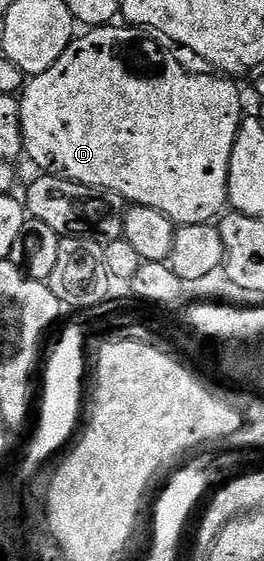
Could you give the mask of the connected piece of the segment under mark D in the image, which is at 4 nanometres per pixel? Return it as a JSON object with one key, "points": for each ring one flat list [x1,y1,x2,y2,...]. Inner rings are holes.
{"points":[[118,26,95,27,82,33,86,35,79,34,70,42,68,49,64,49,64,53,60,53,58,60,48,69,44,69,44,73,25,80,18,99,22,149,25,158,30,158,39,167,37,169,39,172,47,175,59,175,61,179,71,183,80,183,83,187,108,191,123,200,131,199,129,201,131,204,151,207,164,213,175,225,187,227,217,220,223,214,228,203,226,190,228,189,230,158,238,136,238,127,244,118,242,95,238,92,237,85,234,84,237,82,233,78,223,77,218,73,203,73,198,79,186,79,186,75,166,75,166,79,158,79,158,83,138,83,138,79,130,79,130,75,126,75,126,71,122,71,122,63,118,63,118,55,114,55,114,43,122,43,122,39,130,39,130,26]]}

